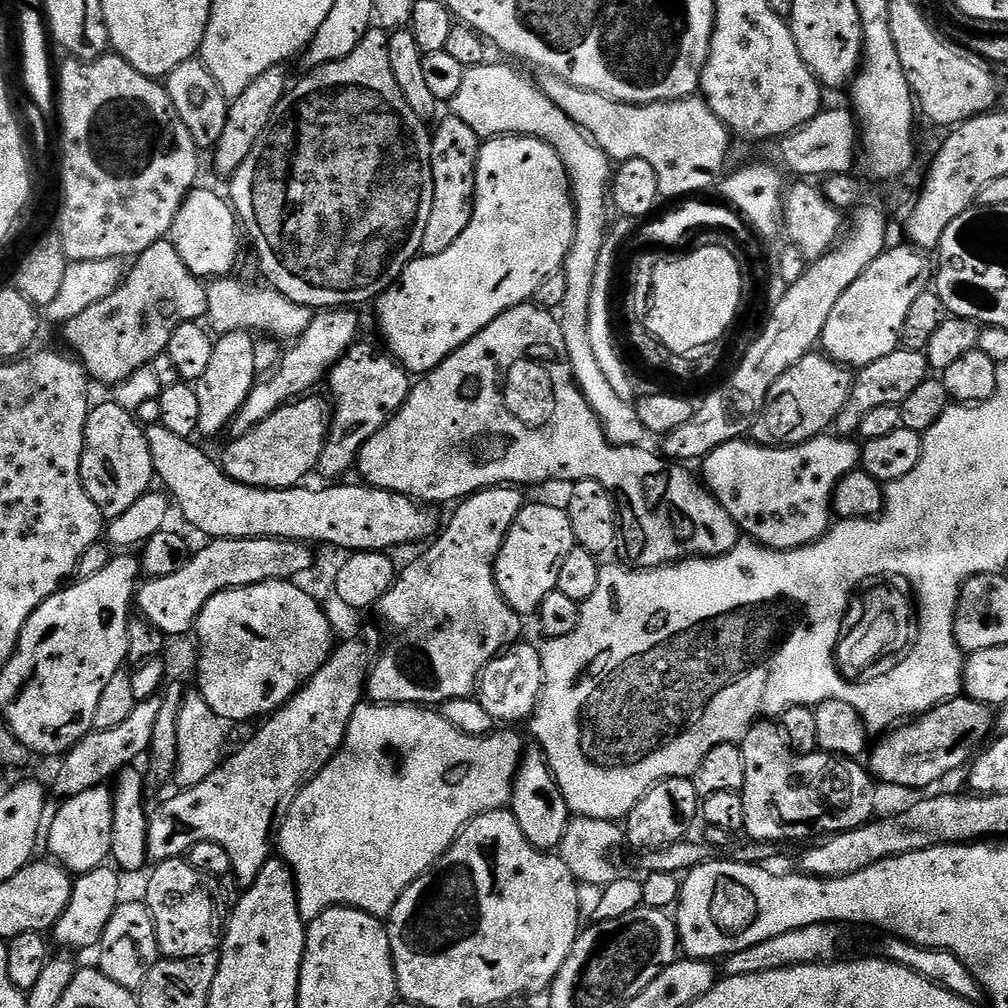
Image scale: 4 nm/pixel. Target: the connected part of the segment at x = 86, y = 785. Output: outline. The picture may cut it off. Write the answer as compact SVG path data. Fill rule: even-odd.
M159 699L141 700L130 714L130 718L122 722L122 726L114 726L114 730L105 732L93 730L85 740L75 744L63 757L64 765L61 766L60 777L56 780L56 788L61 792L61 797L77 796L82 794L82 790L107 785L119 776L124 768L135 765L136 759L148 752L150 738L154 734L154 724L158 722L159 709Z

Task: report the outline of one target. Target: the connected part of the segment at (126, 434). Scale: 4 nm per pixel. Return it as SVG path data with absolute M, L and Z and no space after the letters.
M114 402L91 409L86 422L84 453L80 463L80 481L86 494L98 505L105 517L120 516L153 487L151 450L145 429L135 415Z

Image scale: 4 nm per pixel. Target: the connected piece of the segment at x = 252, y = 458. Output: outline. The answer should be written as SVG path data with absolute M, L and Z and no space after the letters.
M308 394L287 404L258 422L241 436L229 439L224 452L222 467L226 475L236 483L246 486L279 489L294 488L308 471L315 469L320 462L324 442L328 439L330 423L329 405L324 405L316 394Z

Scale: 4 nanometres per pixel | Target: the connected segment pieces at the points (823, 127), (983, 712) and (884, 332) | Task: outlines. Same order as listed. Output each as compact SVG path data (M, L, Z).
M847 107L844 108L837 112L821 110L798 130L779 137L775 141L776 149L773 150L771 159L781 169L789 168L796 178L823 178L851 173L852 163L855 160L857 163L858 160L858 125L853 113Z
M961 694L944 701L937 708L931 708L922 716L885 731L881 735L884 737L877 742L876 749L875 744L871 749L872 757L870 752L866 764L881 785L884 783L893 784L896 788L928 788L931 784L946 779L960 767L963 769L981 751L982 745L993 735L991 732L994 732L993 709Z
M889 247L834 302L830 318L820 335L820 344L829 360L847 366L852 370L865 368L878 358L895 352L900 347L902 322L918 294L929 291L934 280L934 264L927 260L923 251L915 247Z

